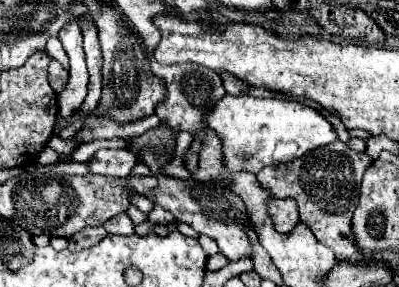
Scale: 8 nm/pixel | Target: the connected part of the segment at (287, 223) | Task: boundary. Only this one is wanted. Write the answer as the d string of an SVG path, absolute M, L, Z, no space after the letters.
M271 199L269 201L269 215L271 215L273 225L279 233L289 233L299 223L297 205L291 199Z

